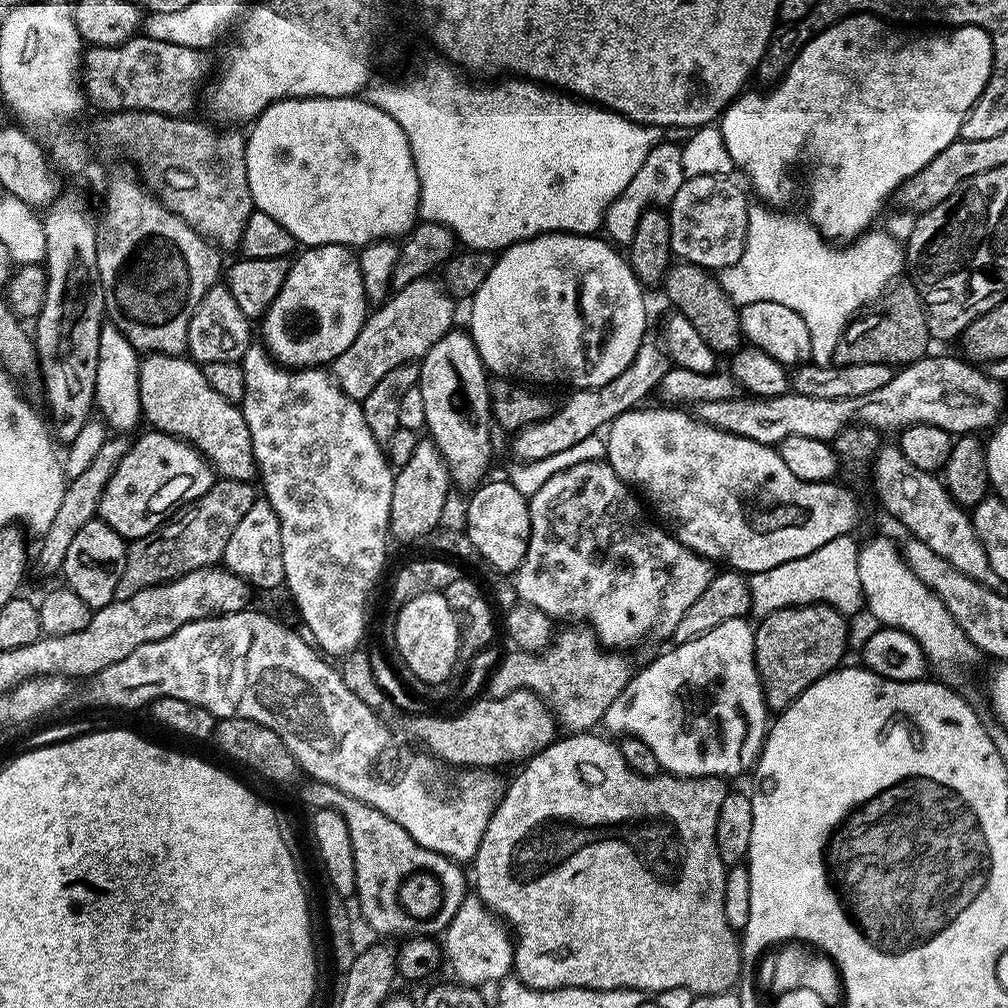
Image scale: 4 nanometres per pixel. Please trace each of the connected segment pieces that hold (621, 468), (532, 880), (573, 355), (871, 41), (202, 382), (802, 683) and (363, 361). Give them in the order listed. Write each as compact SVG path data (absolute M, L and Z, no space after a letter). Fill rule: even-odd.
M659 406L660 408L637 407L635 410L622 413L614 418L606 428L606 463L622 478L629 488L637 493L648 495L647 503L656 507L655 515L667 524L669 529L674 530L676 539L682 541L690 550L694 550L699 556L704 556L707 560L719 562L729 569L745 574L753 574L760 571L769 571L772 567L782 566L783 563L792 559L802 558L804 555L813 554L820 546L825 546L828 542L833 542L836 536L849 535L852 527L860 520L860 504L856 501L856 496L848 488L843 488L837 482L804 482L802 478L797 478L786 470L786 462L782 462L779 451L771 444L754 442L745 436L730 434L726 430L718 430L714 426L704 423L691 411L681 410L676 406Z
M591 731L577 732L575 734L564 734L559 738L547 744L542 751L536 753L535 756L529 756L524 768L512 780L512 785L503 789L500 802L496 805L494 814L490 818L490 822L486 826L486 834L482 834L482 842L478 846L478 854L475 860L471 861L470 868L476 875L475 895L497 917L510 929L511 935L514 937L514 972L518 979L528 988L534 988L538 991L554 991L556 988L597 988L598 990L614 990L615 988L636 988L639 992L645 994L659 994L666 990L678 990L685 988L690 990L697 997L714 996L720 993L727 993L729 990L735 989L740 978L740 946L741 941L738 939L737 929L730 926L730 922L726 922L726 906L724 905L724 891L726 890L726 878L728 873L726 866L722 862L722 858L718 854L718 846L716 845L716 827L718 826L718 810L722 810L722 798L726 798L726 794L730 791L729 785L721 777L718 776L673 776L671 774L657 774L655 776L643 776L634 770L630 770L630 766L626 766L626 758L622 758L619 747L615 743L611 744L608 740L603 740L600 736L592 736Z
M544 232L541 236L511 244L509 248L503 249L493 259L490 274L486 274L486 282L482 282L482 286L478 286L478 290L470 298L472 313L468 316L469 326L467 325L480 355L480 361L493 377L511 378L516 382L531 382L533 385L552 384L555 380L561 380L564 384L572 384L570 386L573 389L594 388L605 386L606 382L613 381L618 374L622 374L630 366L630 362L634 360L634 356L638 352L639 344L643 342L649 331L648 308L644 305L645 289L634 274L632 267L628 265L627 259L621 253L619 256L616 253L619 251L607 239L599 240L600 238L596 234L576 236L572 232Z
M871 14L847 16L837 24L831 24L826 30L822 30L813 40L806 42L806 46L796 55L794 62L788 67L783 77L771 85L769 92L745 91L736 97L727 108L724 109L719 121L718 129L725 140L726 150L733 159L735 167L752 179L752 188L757 192L761 201L772 206L784 206L792 196L792 180L788 177L788 168L795 164L805 164L812 168L808 180L812 183L812 189L808 192L808 209L806 215L812 225L824 235L829 242L851 242L857 236L863 236L873 227L872 224L880 216L884 208L884 200L891 201L895 197L896 189L902 186L934 154L946 150L950 142L954 142L960 135L962 122L968 117L968 111L974 106L974 102L982 94L986 82L992 73L992 43L988 37L988 31L984 28L975 28L969 24L953 27L951 30L940 30L937 36L907 36L904 32L896 32L892 36L893 25L889 21Z
M161 352L147 353L140 361L138 370L138 394L141 396L141 410L145 421L149 420L151 427L158 432L165 432L193 444L198 451L204 453L204 459L212 466L217 477L226 480L255 481L258 476L256 459L252 456L250 428L246 426L246 418L235 403L229 403L226 398L210 386L203 376L200 364L187 355L167 356Z
M826 604L794 605L780 608L763 617L755 625L754 658L760 684L764 688L764 703L773 713L779 714L807 690L825 672L834 672L841 667L844 651L849 651L848 620L845 615Z
M436 278L410 282L410 286L395 289L383 304L379 305L364 321L362 330L350 346L336 360L330 371L341 390L350 398L363 402L366 394L378 386L378 382L394 366L419 361L445 334L453 331L452 319L456 316L457 301Z

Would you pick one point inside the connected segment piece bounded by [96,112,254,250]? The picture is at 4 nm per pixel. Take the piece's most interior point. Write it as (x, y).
(197, 172)

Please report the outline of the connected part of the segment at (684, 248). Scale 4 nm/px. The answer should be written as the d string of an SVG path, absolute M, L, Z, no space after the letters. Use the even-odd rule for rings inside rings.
M700 176L685 179L683 186L678 190L678 194L674 194L671 204L667 205L666 208L668 221L670 222L670 242L672 243L673 257L690 264L697 264L699 268L706 268L709 270L729 268L730 266L734 266L734 262L738 262L738 258L742 258L744 247L746 246L746 226L748 225L748 206L750 200L749 197L744 197L743 190L740 189L733 180L734 179L727 176Z

